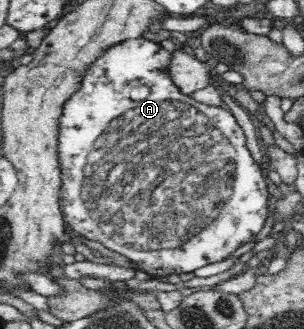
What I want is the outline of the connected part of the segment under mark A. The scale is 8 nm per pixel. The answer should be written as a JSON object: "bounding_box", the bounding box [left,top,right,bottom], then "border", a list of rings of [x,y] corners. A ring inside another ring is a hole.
{"bounding_box":[57,38,269,277],"border":[[[131,38],[125,42],[110,45],[109,49],[105,49],[105,53],[101,53],[93,63],[89,63],[77,91],[63,102],[61,115],[57,122],[57,163],[60,167],[62,183],[59,204],[62,207],[67,227],[72,233],[79,233],[87,239],[99,241],[111,251],[125,255],[135,264],[136,270],[145,271],[152,277],[191,273],[195,269],[223,261],[229,253],[251,241],[265,227],[265,223],[269,219],[267,183],[261,168],[255,164],[251,153],[245,146],[243,130],[226,106],[208,106],[195,101],[191,94],[185,95],[181,92],[169,73],[171,55],[172,53],[163,49],[159,43],[146,38]]]}

